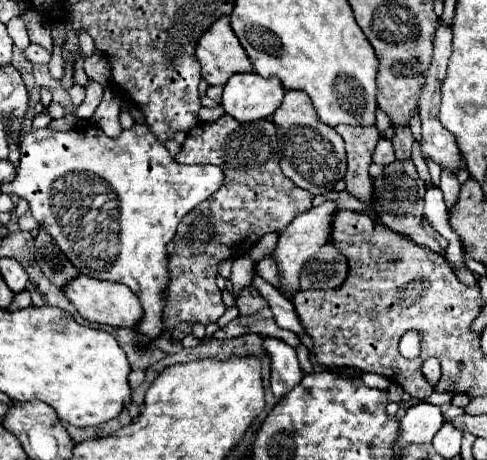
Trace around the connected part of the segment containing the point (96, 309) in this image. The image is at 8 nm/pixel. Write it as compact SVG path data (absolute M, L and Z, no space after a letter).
M80 275L66 285L64 293L72 301L76 311L90 323L100 323L100 325L110 325L110 327L130 327L132 329L142 321L142 315L144 315L140 301L130 291L130 287L114 283L114 281L100 281L100 279Z

